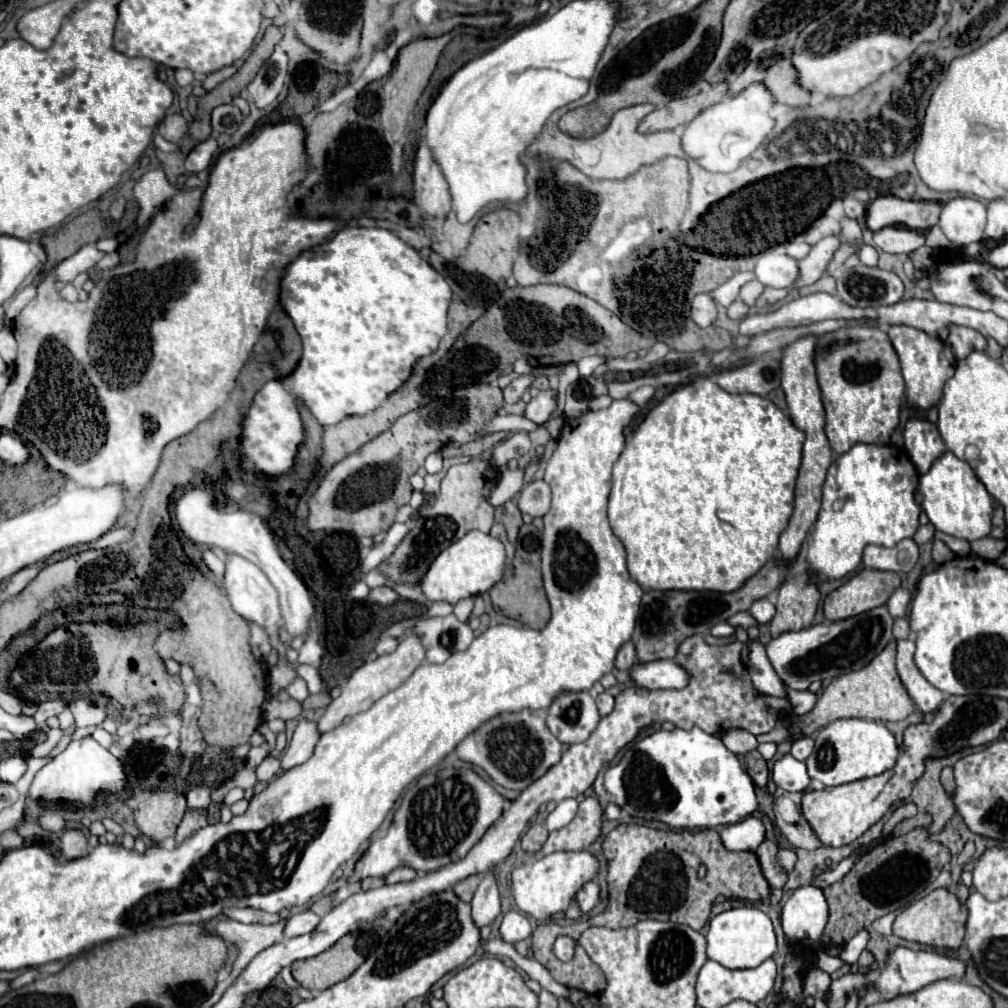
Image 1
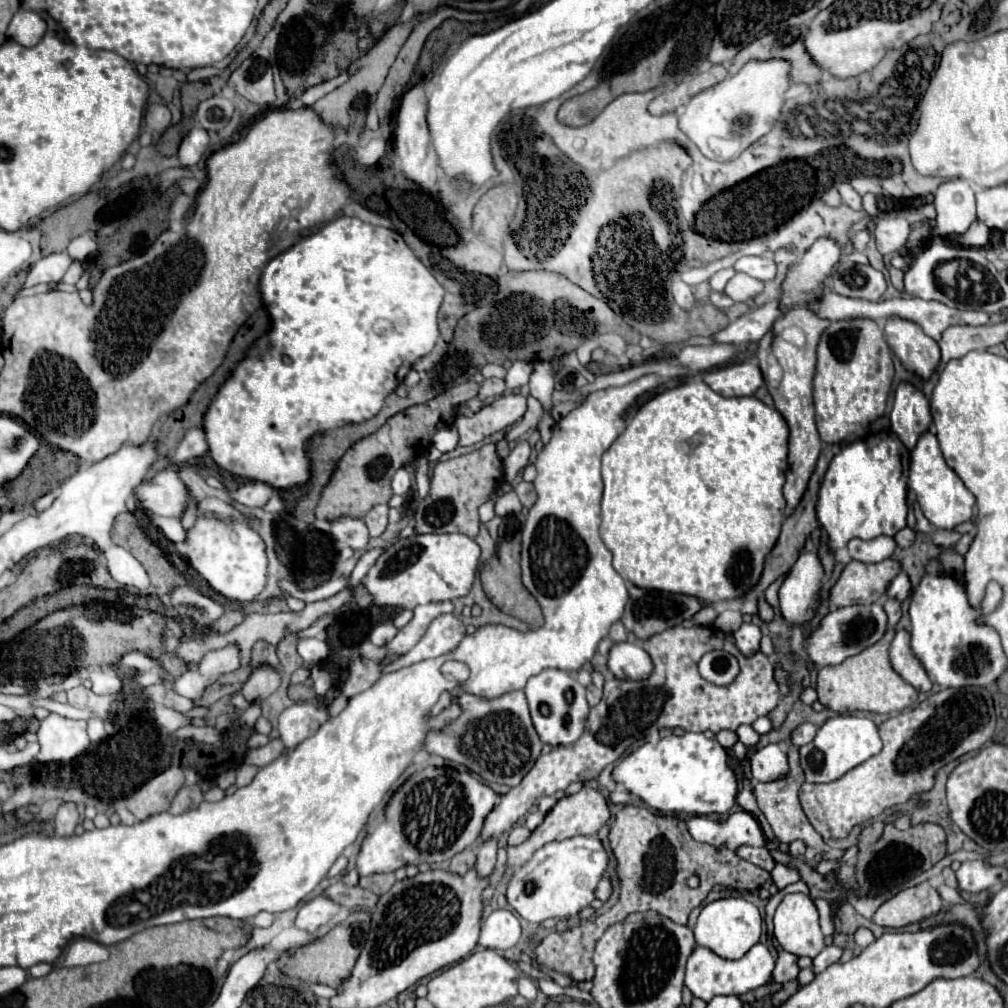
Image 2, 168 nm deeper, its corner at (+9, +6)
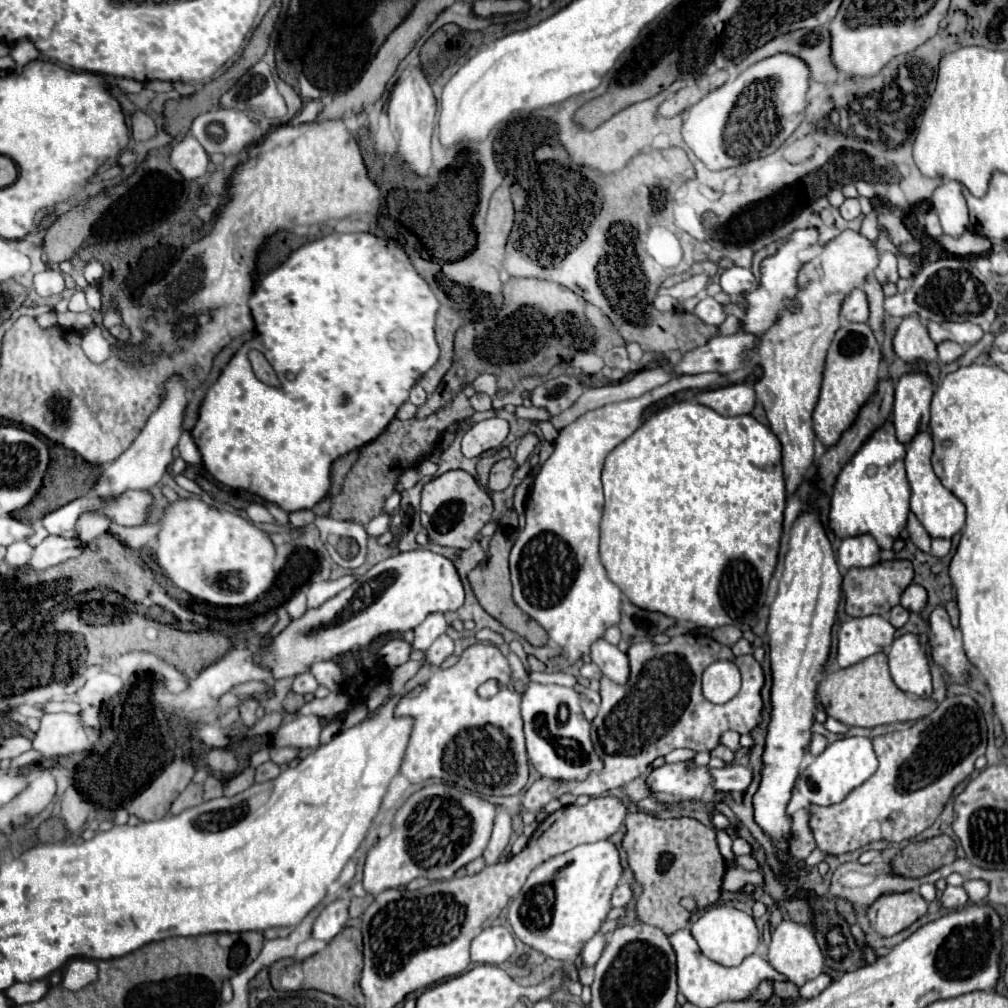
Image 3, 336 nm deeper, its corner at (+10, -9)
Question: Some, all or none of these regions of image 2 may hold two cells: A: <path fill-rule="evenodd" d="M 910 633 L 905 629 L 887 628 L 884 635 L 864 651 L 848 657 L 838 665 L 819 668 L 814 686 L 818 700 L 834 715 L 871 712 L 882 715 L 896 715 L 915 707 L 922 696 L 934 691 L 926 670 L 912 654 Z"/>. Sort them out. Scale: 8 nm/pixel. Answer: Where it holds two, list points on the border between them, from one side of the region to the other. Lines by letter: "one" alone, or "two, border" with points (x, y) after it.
A: two, border (896, 630), (888, 647), (889, 663), (920, 695)

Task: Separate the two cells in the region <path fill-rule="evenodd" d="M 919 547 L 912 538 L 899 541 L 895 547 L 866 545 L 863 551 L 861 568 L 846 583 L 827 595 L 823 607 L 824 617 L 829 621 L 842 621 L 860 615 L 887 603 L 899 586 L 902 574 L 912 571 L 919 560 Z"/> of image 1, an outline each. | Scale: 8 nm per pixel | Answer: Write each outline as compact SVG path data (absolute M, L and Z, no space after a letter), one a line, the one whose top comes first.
M912 538L899 541L895 547L866 545L863 551L861 567L894 571L905 574L912 571L919 560L919 547Z
M861 567L846 583L827 595L823 607L824 617L829 621L842 621L854 615L860 615L875 607L887 603L899 586L902 586L902 576L894 571L881 571Z

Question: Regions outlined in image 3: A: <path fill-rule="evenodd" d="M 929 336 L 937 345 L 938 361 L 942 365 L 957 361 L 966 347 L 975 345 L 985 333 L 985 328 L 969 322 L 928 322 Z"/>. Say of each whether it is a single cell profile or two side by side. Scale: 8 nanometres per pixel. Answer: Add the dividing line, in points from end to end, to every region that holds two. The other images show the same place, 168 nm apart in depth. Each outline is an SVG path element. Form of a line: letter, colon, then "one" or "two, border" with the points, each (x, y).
A: two, border (937, 345), (944, 339), (949, 339), (966, 346)

